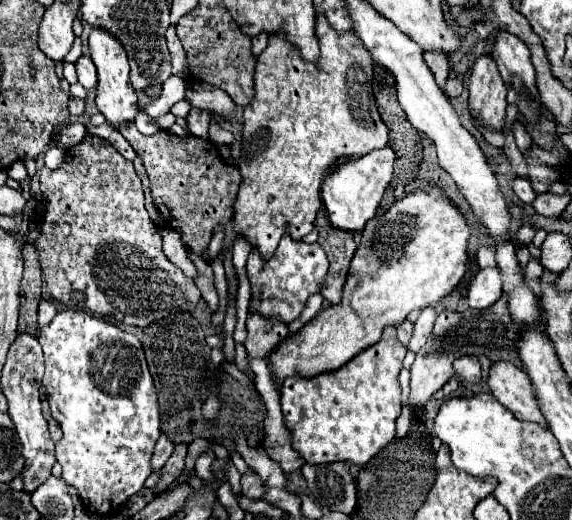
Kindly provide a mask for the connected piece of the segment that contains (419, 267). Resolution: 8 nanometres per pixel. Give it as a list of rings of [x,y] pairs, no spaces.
[[[427,184],[425,188],[409,192],[403,200],[397,200],[389,210],[375,216],[375,220],[369,220],[367,228],[363,228],[361,244],[349,268],[349,276],[343,288],[343,300],[335,306],[325,308],[319,316],[305,324],[299,330],[299,334],[279,344],[277,352],[273,352],[271,356],[275,382],[281,386],[281,382],[287,376],[295,376],[297,372],[309,378],[319,372],[337,370],[355,354],[375,344],[387,326],[399,326],[401,322],[405,322],[411,310],[423,310],[447,298],[465,274],[469,236],[471,228],[461,208],[437,184]]]

